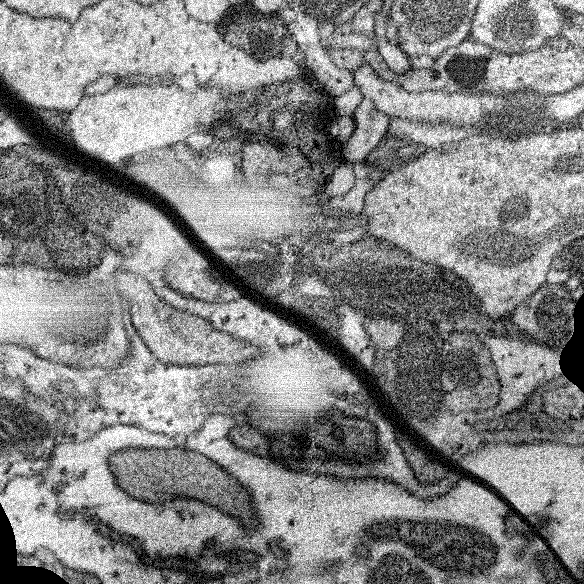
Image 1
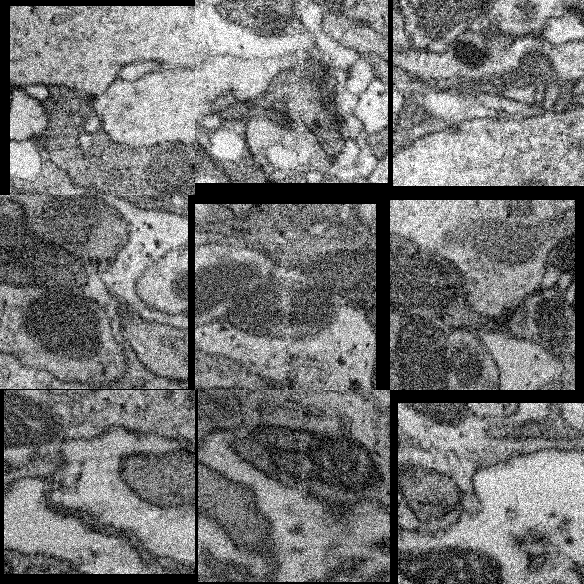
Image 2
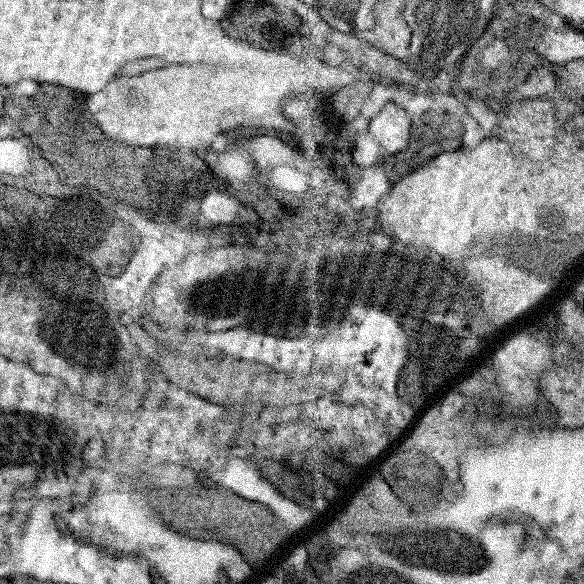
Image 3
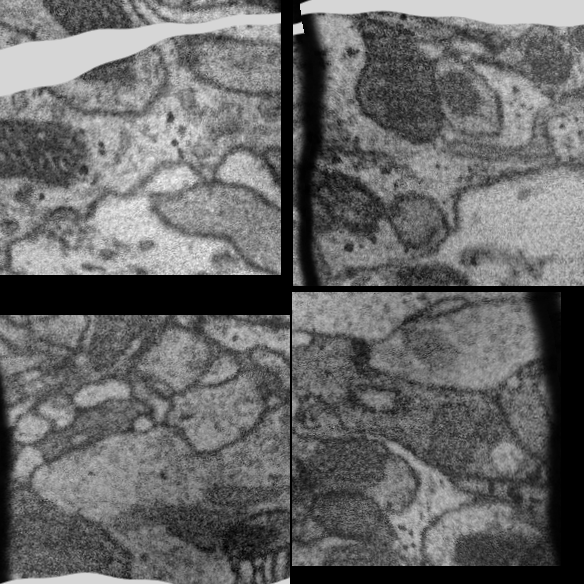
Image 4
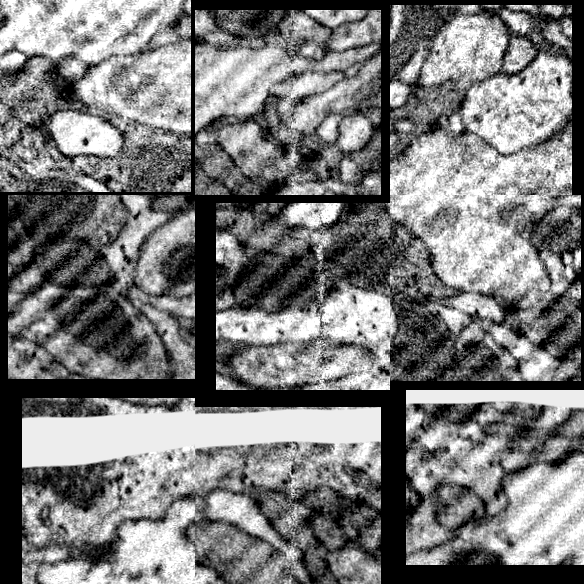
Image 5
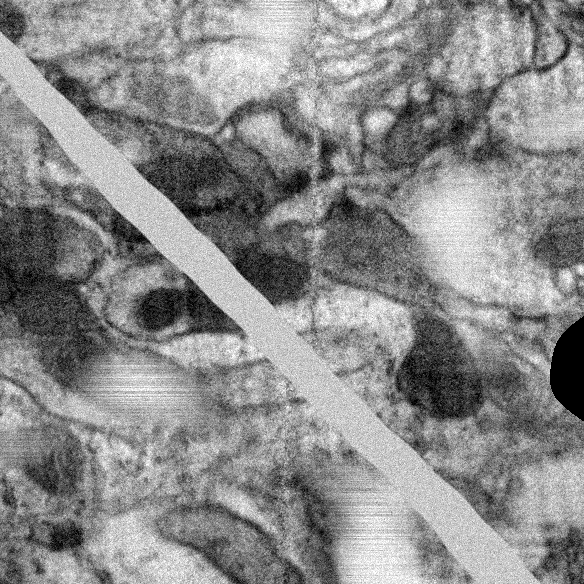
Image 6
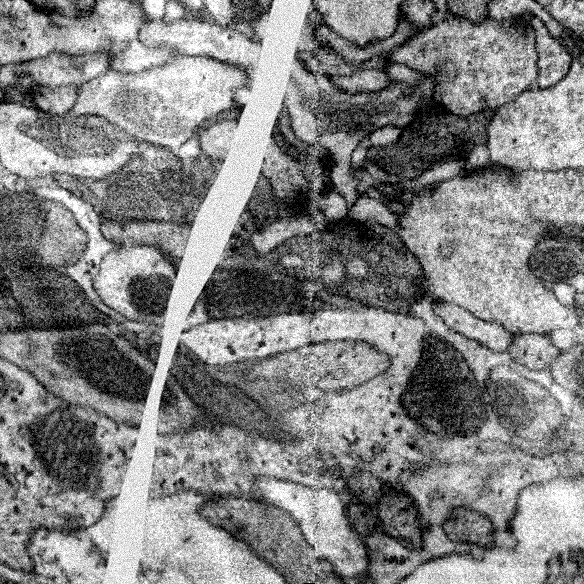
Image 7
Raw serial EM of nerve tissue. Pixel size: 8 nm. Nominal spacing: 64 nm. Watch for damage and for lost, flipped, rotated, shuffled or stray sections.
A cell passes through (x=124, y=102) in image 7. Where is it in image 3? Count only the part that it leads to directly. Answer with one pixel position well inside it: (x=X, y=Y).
(x=184, y=107)

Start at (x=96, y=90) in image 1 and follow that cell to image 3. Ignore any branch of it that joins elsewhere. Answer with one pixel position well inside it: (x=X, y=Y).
(x=151, y=63)

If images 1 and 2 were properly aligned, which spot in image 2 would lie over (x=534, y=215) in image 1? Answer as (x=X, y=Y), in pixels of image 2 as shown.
(x=535, y=208)

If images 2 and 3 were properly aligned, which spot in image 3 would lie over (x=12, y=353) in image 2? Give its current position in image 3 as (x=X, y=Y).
(x=24, y=358)

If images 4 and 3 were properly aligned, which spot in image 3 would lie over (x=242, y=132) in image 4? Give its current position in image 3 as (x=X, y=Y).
(x=243, y=448)

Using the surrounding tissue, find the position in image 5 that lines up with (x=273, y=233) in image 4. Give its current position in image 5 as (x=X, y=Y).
(x=252, y=560)

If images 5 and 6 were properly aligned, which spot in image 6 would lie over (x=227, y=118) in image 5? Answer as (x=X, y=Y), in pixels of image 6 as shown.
(x=253, y=108)

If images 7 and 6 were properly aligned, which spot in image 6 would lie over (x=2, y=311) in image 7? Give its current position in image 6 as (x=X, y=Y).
(x=3, y=328)

